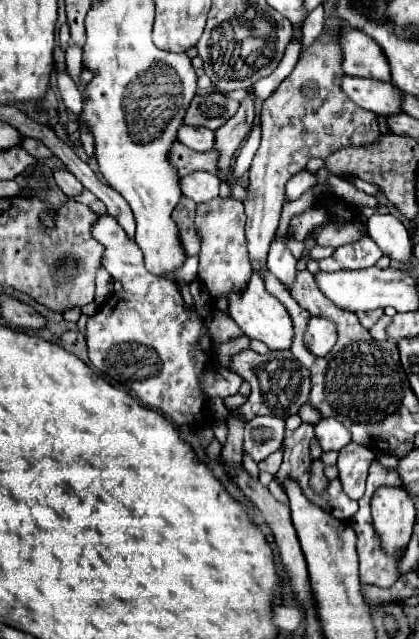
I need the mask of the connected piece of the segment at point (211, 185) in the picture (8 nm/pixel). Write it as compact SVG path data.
M193 172L181 180L183 196L199 202L209 202L211 198L219 196L219 178L207 172Z

